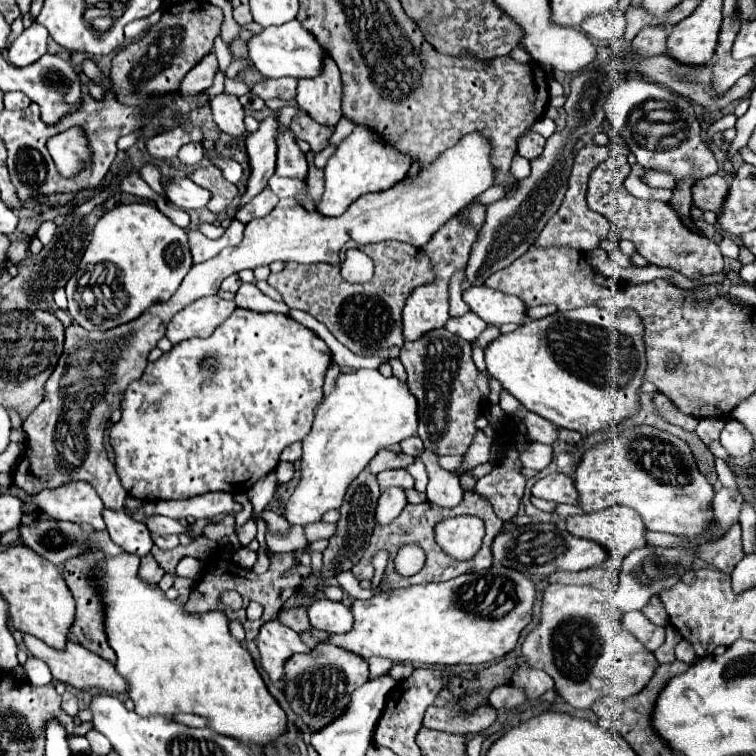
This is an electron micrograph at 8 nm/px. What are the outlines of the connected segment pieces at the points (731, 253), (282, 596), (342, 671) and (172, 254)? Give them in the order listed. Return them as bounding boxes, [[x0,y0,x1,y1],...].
[[720,237,738,259],[186,553,302,641],[284,643,370,731],[66,203,192,331]]

